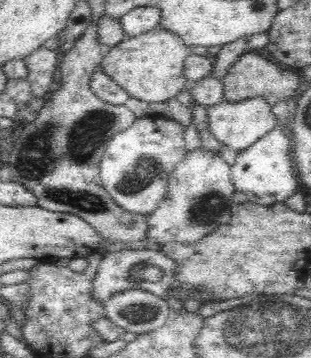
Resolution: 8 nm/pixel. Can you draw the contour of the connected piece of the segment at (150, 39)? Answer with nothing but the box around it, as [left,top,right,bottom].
[100,27,192,103]

